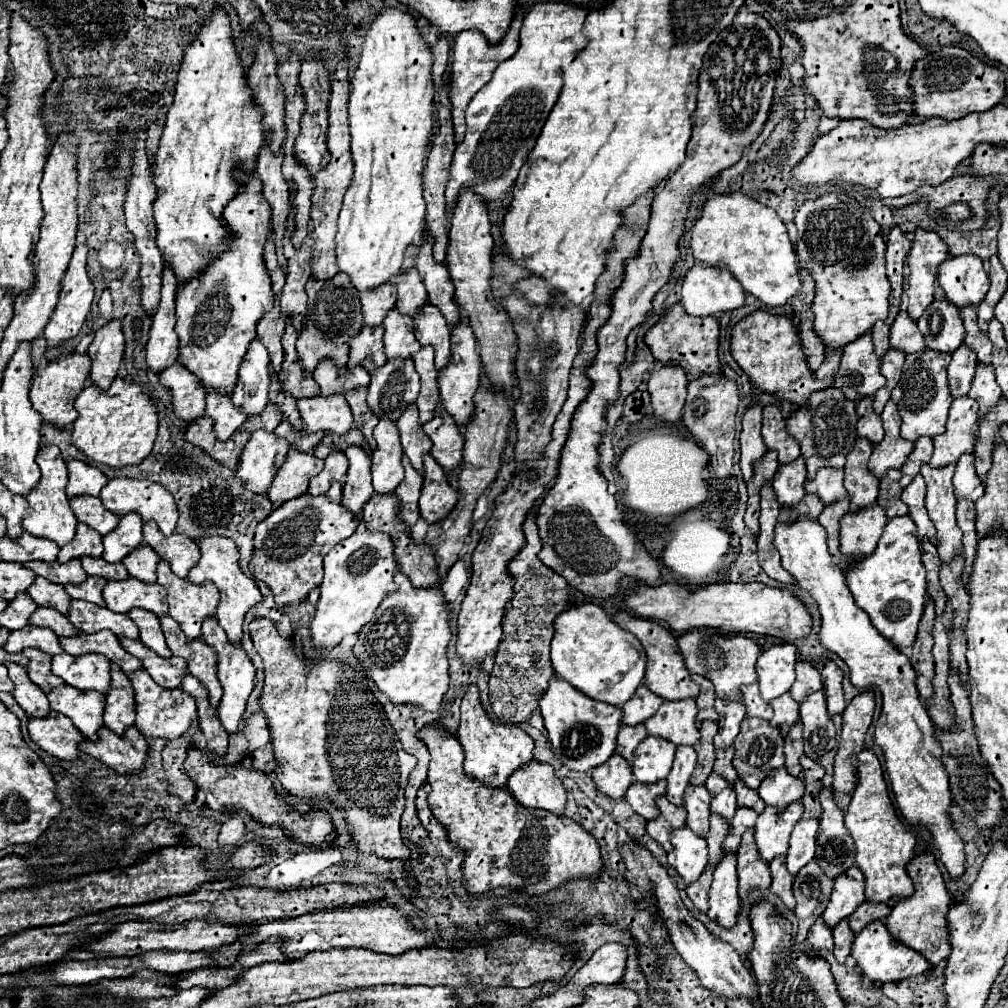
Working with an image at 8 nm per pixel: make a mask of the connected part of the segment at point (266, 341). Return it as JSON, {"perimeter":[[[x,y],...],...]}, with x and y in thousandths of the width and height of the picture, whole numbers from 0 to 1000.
{"perimeter":[[[275,304],[269,310],[265,310],[255,321],[255,335],[265,345],[273,369],[279,367],[279,359],[281,359],[281,343],[279,343],[281,325],[283,325],[283,315]]]}

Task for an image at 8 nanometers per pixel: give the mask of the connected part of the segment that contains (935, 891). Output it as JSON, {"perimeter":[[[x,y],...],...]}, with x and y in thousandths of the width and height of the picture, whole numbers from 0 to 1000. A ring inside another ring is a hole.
{"perimeter":[[[926,847],[908,849],[900,857],[900,865],[908,877],[908,887],[892,893],[888,897],[884,907],[878,911],[878,919],[888,933],[892,933],[894,937],[916,946],[916,950],[924,958],[930,958],[932,954],[936,954],[941,948],[941,942],[943,942],[943,938],[939,935],[939,905],[941,905],[943,891],[941,891],[941,885],[938,881],[934,863],[928,857]]]}

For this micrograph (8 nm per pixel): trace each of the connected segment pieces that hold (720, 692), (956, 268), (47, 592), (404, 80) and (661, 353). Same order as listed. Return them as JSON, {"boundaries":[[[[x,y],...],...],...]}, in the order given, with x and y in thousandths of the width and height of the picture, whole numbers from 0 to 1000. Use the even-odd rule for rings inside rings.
{"boundaries":[[[[688,625],[688,627],[680,627],[678,631],[674,631],[674,645],[686,669],[693,669],[707,677],[711,692],[735,694],[737,692],[735,681],[751,677],[749,657],[753,651],[753,641],[747,635],[739,633],[737,629],[721,631],[721,629],[711,629],[711,627],[705,629],[699,625]]],[[[945,254],[934,262],[932,282],[938,296],[949,306],[969,306],[981,288],[981,274],[971,254]]],[[[35,573],[35,577],[31,579],[31,583],[27,585],[27,589],[35,595],[37,601],[47,601],[47,603],[55,603],[59,607],[63,607],[66,611],[68,607],[68,599],[70,599],[70,593],[66,591],[66,587],[63,585],[63,581],[59,579],[53,579],[49,575],[43,575],[43,573]]],[[[392,8],[380,10],[366,26],[358,60],[348,79],[346,121],[348,121],[348,153],[352,173],[340,196],[334,230],[334,264],[348,276],[354,290],[368,290],[386,280],[400,262],[406,242],[418,238],[422,198],[418,194],[418,171],[422,165],[422,147],[430,133],[430,79],[428,52],[420,42],[412,18]]],[[[670,302],[640,331],[640,341],[648,349],[650,357],[654,357],[658,363],[664,363],[664,361],[676,363],[682,369],[684,377],[691,377],[695,371],[715,371],[715,361],[711,355],[713,319],[707,313],[689,315],[689,313],[684,313],[676,302]]]]}

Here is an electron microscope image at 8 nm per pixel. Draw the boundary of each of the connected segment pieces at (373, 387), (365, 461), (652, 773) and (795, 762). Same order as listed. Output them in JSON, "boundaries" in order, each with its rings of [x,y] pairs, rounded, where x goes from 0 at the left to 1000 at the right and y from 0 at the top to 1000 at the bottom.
{"boundaries":[[[[368,357],[360,359],[360,365],[368,367],[364,403],[374,415],[384,413],[388,419],[394,419],[416,391],[416,373],[410,357],[384,357],[380,365],[368,365],[368,361]]],[[[344,444],[342,448],[346,456],[344,478],[340,482],[340,498],[338,502],[352,512],[358,510],[358,504],[368,496],[368,454],[358,444]]],[[[642,730],[638,738],[634,738],[634,744],[630,746],[628,756],[628,770],[636,778],[650,778],[654,774],[660,774],[666,766],[666,758],[670,752],[670,738]]],[[[791,716],[783,728],[779,730],[779,762],[785,770],[793,770],[795,768],[795,758],[793,752],[797,750],[797,720]]]]}

